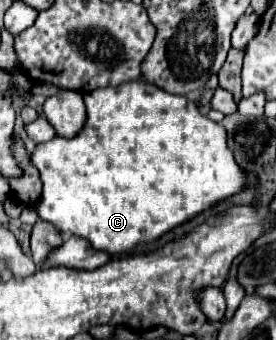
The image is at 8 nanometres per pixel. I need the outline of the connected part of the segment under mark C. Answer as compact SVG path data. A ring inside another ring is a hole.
M143 80L127 82L127 84L121 84L121 86L115 86L115 88L99 88L99 90L93 90L89 94L83 94L83 96L85 96L85 106L87 106L85 128L75 138L55 136L49 142L37 144L35 150L29 154L29 160L39 170L41 182L43 182L39 216L43 220L47 220L47 222L53 222L53 226L57 226L57 230L61 230L63 234L73 234L73 236L87 238L91 242L91 246L97 248L97 250L105 250L109 254L121 254L121 252L127 252L127 250L135 248L139 242L149 242L149 240L159 238L163 232L169 232L171 228L183 224L185 220L189 220L195 214L207 210L209 206L217 204L219 200L237 194L245 186L255 186L257 184L257 178L251 176L251 174L245 174L237 166L237 162L233 160L233 152L227 148L227 132L225 132L225 128L221 124L209 120L207 116L203 116L193 100L189 100L185 96L173 96L173 94L161 90L159 86L145 84Z

